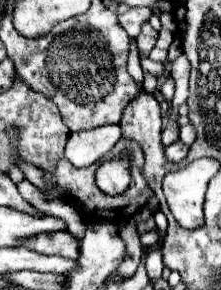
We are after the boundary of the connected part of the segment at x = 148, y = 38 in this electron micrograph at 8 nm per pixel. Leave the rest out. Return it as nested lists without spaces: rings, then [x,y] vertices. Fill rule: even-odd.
[[[145,22],[145,24],[141,26],[141,34],[135,38],[135,42],[137,42],[137,48],[139,48],[139,56],[141,56],[141,58],[147,58],[149,52],[151,52],[151,48],[153,48],[155,42],[157,42],[157,32],[151,28],[149,22]]]

